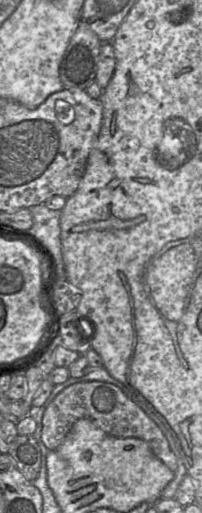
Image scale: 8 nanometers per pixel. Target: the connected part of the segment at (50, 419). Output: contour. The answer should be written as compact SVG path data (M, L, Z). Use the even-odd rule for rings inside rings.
M89 381L75 383L61 391L46 408L42 417L41 440L47 450L56 449L78 419L90 420L113 437L144 440L159 460L171 471L176 471L178 467L176 458L161 430L131 396L127 396L117 386L104 381Z

